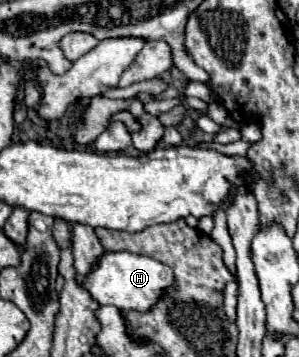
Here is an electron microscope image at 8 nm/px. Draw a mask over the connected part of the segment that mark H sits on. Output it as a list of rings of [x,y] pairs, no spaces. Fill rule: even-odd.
[[[120,251],[120,253],[104,253],[98,261],[98,267],[90,271],[84,281],[84,289],[100,303],[100,305],[114,305],[122,311],[150,311],[166,291],[174,287],[174,271],[156,259]]]

